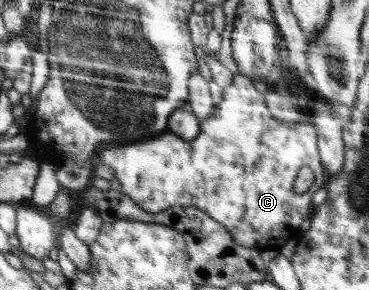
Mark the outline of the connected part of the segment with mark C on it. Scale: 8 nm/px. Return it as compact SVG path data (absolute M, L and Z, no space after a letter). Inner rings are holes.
M235 75L226 87L222 101L215 112L199 120L200 135L192 141L184 141L174 133L154 137L150 141L134 142L132 145L108 146L99 153L102 163L114 170L114 175L122 184L121 190L147 213L162 213L170 208L193 206L203 210L216 221L221 222L241 246L258 249L280 250L289 239L297 234L302 221L310 213L312 195L326 183L324 168L320 165L316 149L316 131L308 119L296 125L284 125L276 121L270 111L266 111L264 97L250 85L250 79ZM301 167L310 167L315 179L308 191L295 194L292 185Z

